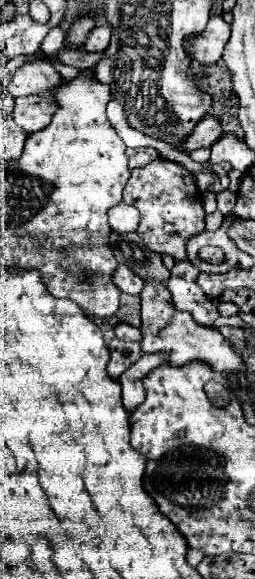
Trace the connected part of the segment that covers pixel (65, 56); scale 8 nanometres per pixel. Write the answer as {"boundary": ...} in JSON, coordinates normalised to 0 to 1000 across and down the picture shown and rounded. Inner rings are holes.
{"boundary":[[[239,83],[216,97],[224,107],[267,114],[310,117],[310,121],[349,121],[373,117],[373,111],[396,104],[396,93],[349,93],[333,86],[278,86],[278,83]]]}

